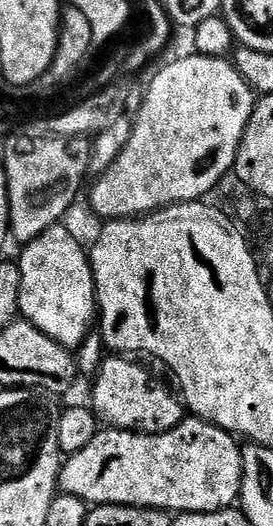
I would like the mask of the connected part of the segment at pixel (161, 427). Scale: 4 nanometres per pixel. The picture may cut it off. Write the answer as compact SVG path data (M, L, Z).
M110 355L102 362L102 368L98 371L98 376L93 378L94 402L92 408L99 418L107 426L115 429L125 429L135 433L167 433L170 429L176 428L184 420L184 405L177 396L174 397L145 369L142 365L137 365L137 360L127 359L122 355Z

